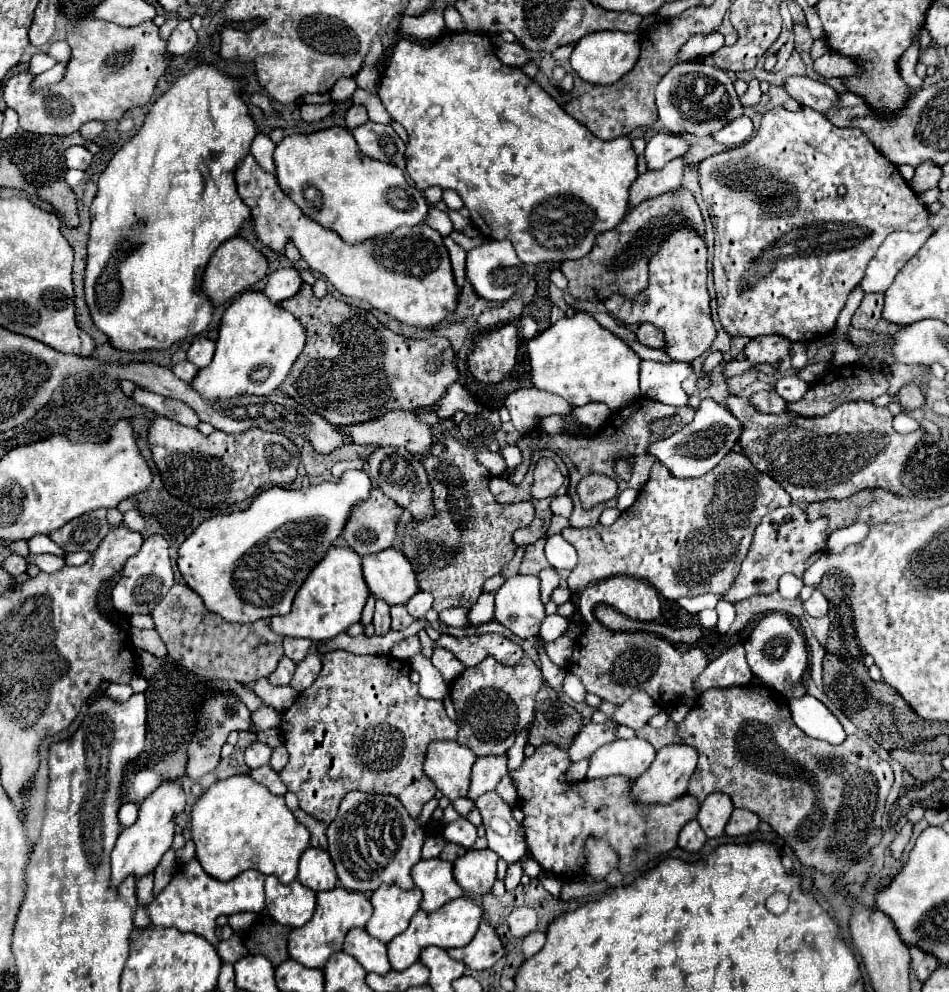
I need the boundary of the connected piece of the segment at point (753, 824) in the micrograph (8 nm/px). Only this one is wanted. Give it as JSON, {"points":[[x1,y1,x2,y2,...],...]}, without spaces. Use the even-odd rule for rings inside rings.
{"points":[[734,810,728,826,724,828,728,836,744,836,758,828,758,816,750,810]]}

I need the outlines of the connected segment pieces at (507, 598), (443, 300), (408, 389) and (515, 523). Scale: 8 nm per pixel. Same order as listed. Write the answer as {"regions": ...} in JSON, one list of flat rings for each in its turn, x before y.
{"regions":[[[512,576,504,582,504,586,496,592,496,610,494,610,494,618,506,626,508,630,512,630,516,636,520,638,530,638,530,636,538,636,540,632,540,624,546,618,544,612,544,604,540,600,540,578,538,576]],[[250,154,236,168,236,186,240,198,252,210,254,230,262,244,276,252,284,252,286,238,290,238,308,266,324,274,344,296,364,300,392,318,418,328,440,324,458,308,460,290,452,274,448,250,442,236,428,224,418,224,414,228,402,226,390,236,350,246,332,230,324,230,306,218,280,190,276,178,264,172]],[[304,284,298,294,294,294,294,298,284,300,280,306,300,318,300,324,306,330,306,346,294,362,288,378,278,386,278,390,294,398,306,410,324,414,324,418,332,424,342,426,350,422,368,422,368,418,376,418,376,414,388,414,388,410,412,410,416,406,432,406,446,394,448,386,458,382,460,378,456,352,452,350,452,342,444,336,432,336,426,340,400,336,380,324,378,318,370,312,348,306,336,300,332,294,316,300,312,296,310,284]],[[452,436,434,442,432,454,422,464,434,490,436,518,426,524,414,520,414,526,406,530,402,552,416,570,420,590,434,596,436,612,460,604,470,606,482,592,482,584,500,574,514,558,518,546,512,534,532,522,534,506,530,502,496,502,488,490,490,474,474,460,474,448,462,446]]]}

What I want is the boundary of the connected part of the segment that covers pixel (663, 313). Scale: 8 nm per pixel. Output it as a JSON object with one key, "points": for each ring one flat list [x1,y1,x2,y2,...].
{"points":[[688,228,672,232,662,250,650,258,648,288,638,300,632,304,620,294,612,294,604,306,620,322,652,322,656,328,662,328,668,356,676,362,692,362,716,340,716,328,710,316,710,294,706,288,706,242]]}

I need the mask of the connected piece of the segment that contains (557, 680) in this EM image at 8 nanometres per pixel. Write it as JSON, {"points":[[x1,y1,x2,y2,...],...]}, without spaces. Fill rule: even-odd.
{"points":[[544,645,538,651,540,658,540,670,545,680,557,691,562,691,563,681,566,675,566,670,558,668,547,656]]}

